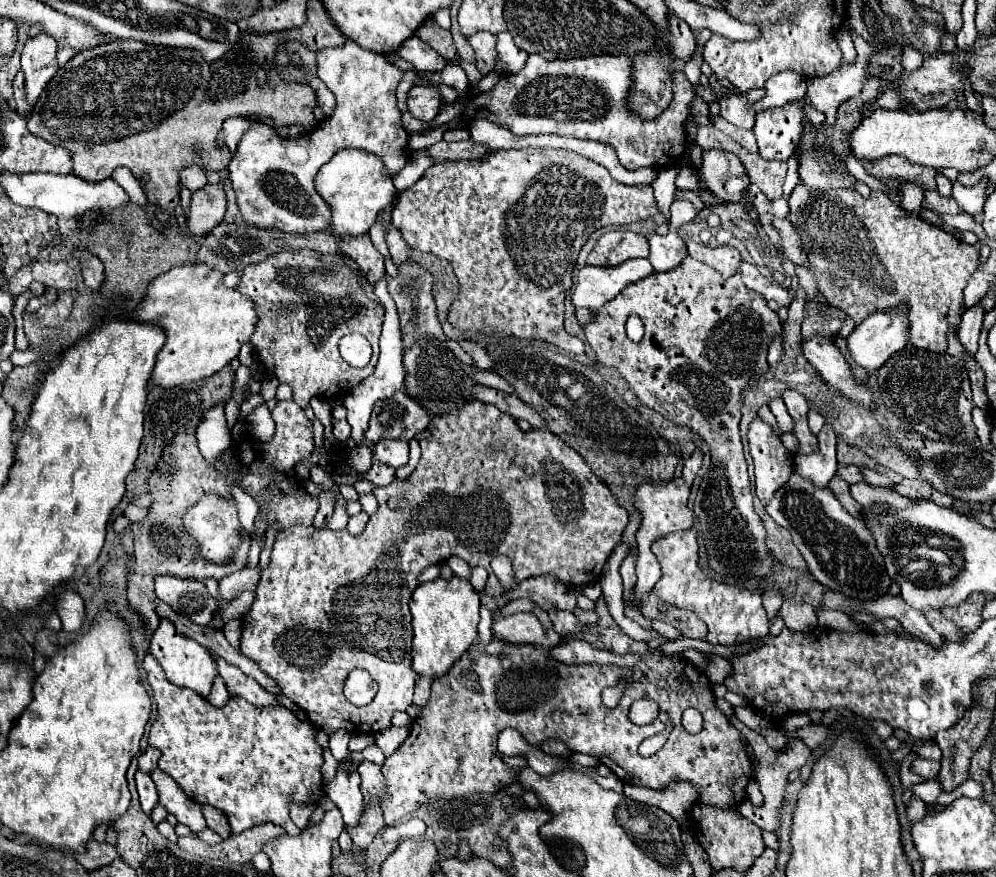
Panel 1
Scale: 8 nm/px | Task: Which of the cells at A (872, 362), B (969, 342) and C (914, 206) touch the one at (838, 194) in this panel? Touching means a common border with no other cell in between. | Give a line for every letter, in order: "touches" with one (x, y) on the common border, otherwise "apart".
A: touches (876, 313)
B: touches (958, 319)
C: touches (908, 211)

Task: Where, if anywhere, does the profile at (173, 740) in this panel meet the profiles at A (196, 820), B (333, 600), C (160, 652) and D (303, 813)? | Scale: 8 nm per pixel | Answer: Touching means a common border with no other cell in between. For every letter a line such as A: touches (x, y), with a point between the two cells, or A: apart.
A: touches (178, 786)
B: touches (312, 724)
C: touches (170, 681)
D: touches (289, 814)

